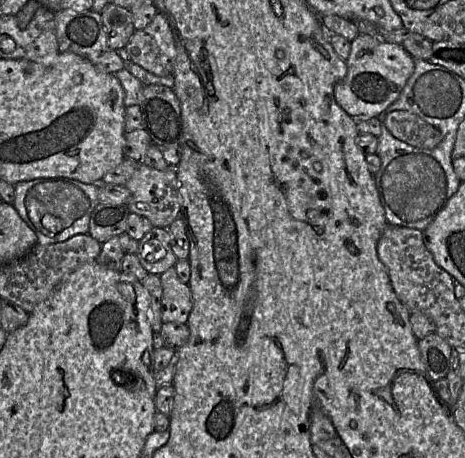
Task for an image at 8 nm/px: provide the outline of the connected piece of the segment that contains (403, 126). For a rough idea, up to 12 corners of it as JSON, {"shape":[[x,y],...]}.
{"shape":[[406,110],[389,113],[395,138],[421,149],[442,140],[440,130]]}

